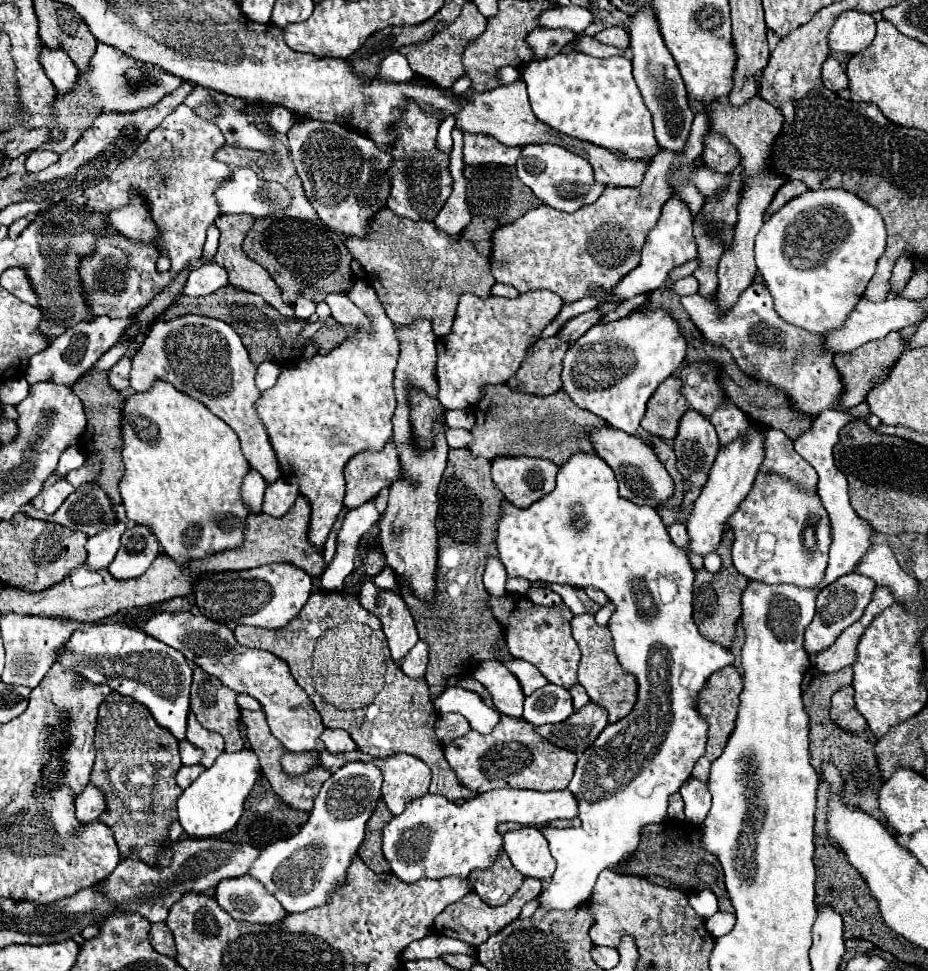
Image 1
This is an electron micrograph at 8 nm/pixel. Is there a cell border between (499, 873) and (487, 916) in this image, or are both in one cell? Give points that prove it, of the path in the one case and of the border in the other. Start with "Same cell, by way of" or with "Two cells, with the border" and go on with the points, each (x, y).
Two cells, with the border (472, 890), (487, 905), (501, 906), (511, 899), (517, 892), (517, 889), (521, 887), (524, 877)

